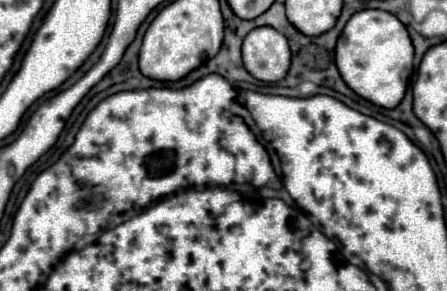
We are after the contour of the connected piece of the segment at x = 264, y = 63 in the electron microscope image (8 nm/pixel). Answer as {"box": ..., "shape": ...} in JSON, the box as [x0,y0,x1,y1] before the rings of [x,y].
{"box":[243,27,291,81],"shape":[[[257,27],[243,41],[243,65],[259,81],[281,81],[291,63],[291,49],[283,33],[273,27]]]}

